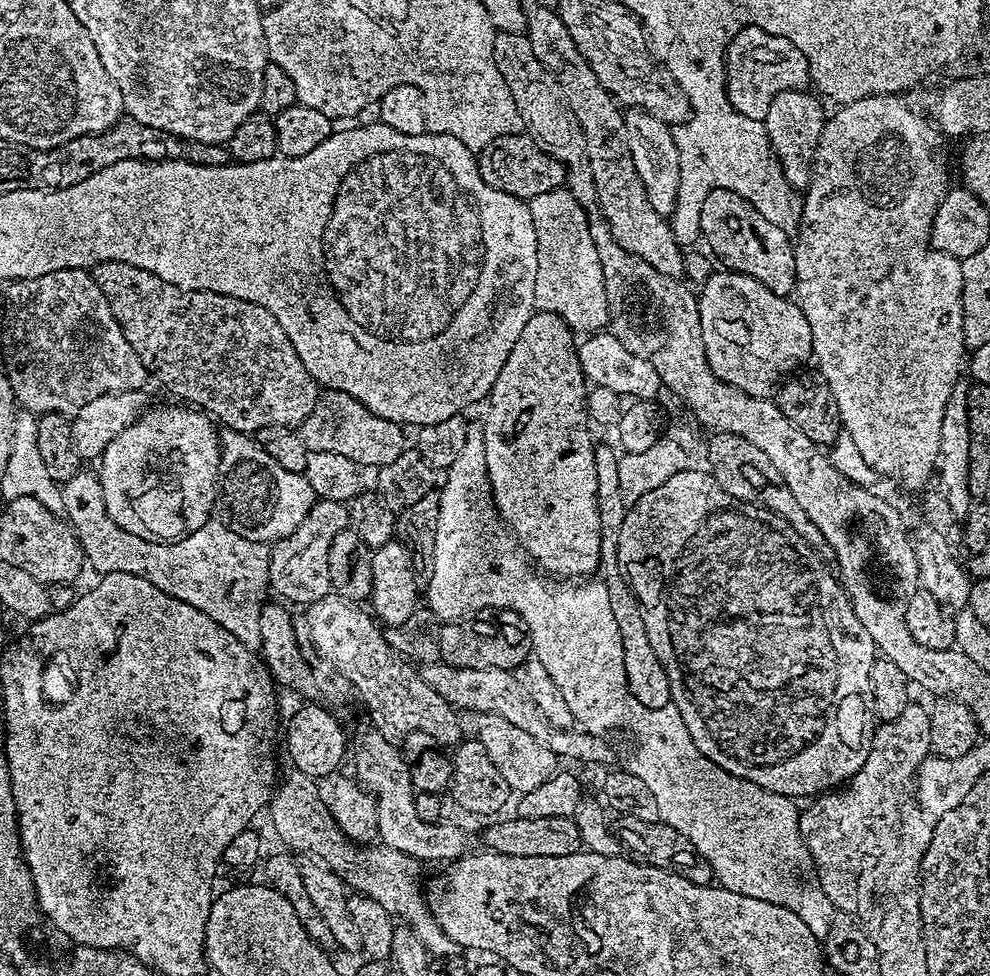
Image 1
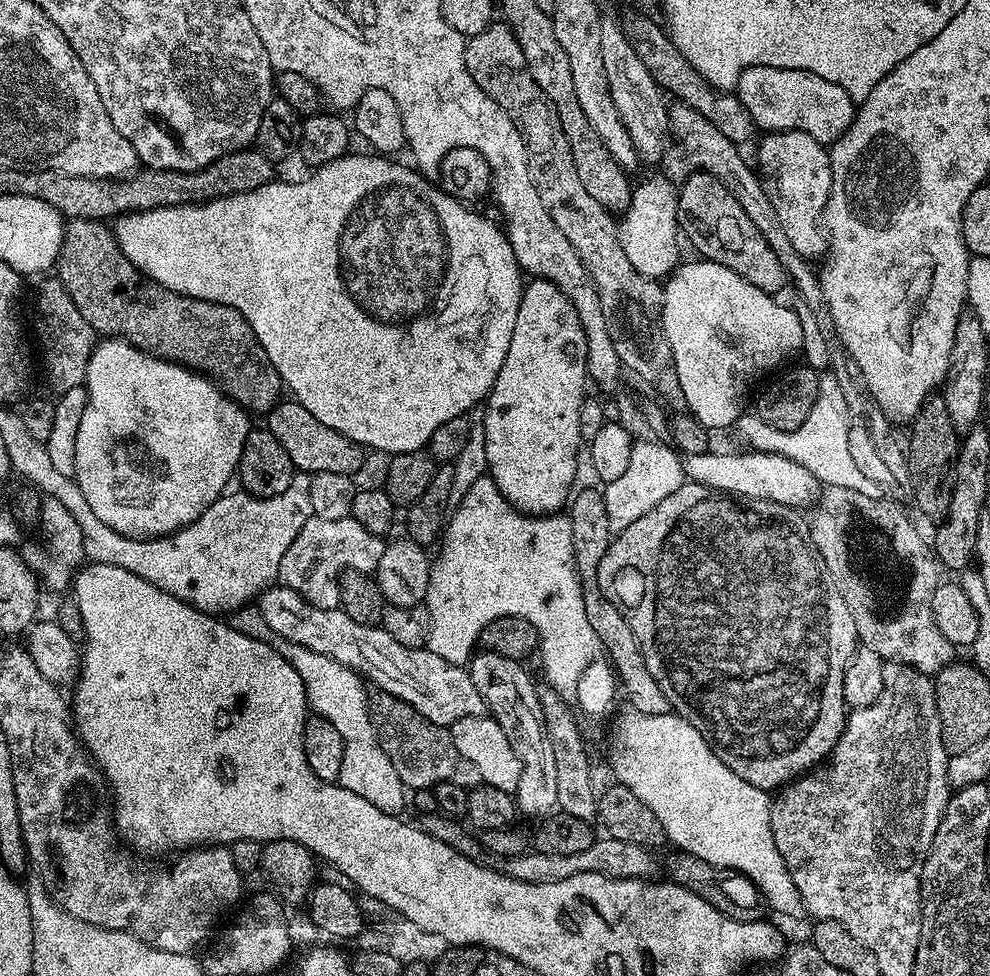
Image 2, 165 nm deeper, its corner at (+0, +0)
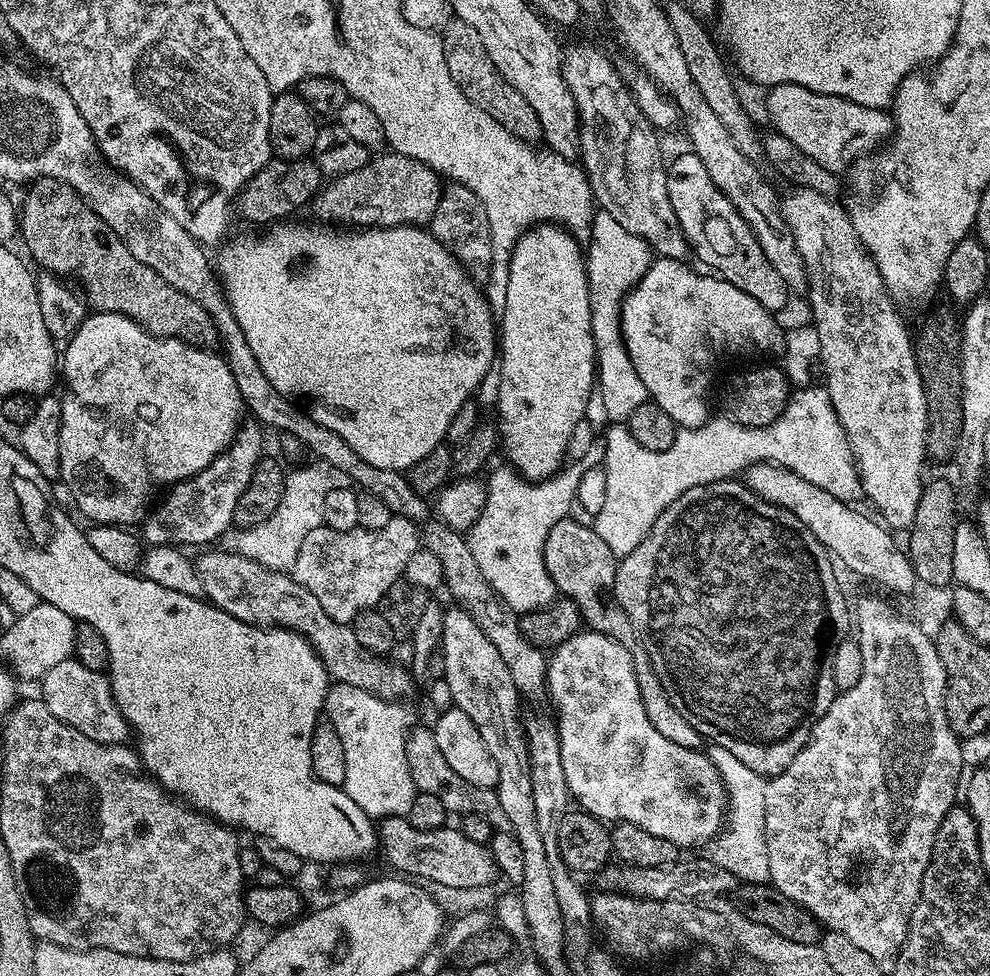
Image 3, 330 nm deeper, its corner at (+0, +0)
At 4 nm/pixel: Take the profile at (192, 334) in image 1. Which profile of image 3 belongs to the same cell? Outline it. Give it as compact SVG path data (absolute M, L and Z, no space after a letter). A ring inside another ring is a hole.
M54 178L31 181L24 208L18 212L18 232L28 252L45 273L71 278L82 289L89 309L130 318L151 336L182 340L186 344L212 346L218 340L216 325L197 300L174 290L162 274L142 266L110 230L110 226L66 182Z

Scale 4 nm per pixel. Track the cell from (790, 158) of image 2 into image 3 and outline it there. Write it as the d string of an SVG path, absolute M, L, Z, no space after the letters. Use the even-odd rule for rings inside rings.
M799 186L793 189L785 196L783 193L780 213L790 234L794 234L794 244L806 266L806 299L812 307L811 323L818 330L819 367L824 368L822 384L829 392L834 414L849 440L863 495L866 498L868 495L869 502L880 511L879 519L889 529L911 529L922 491L920 471L926 465L924 447L928 433L926 394L916 365L913 333L910 328L908 332L903 318L896 313L897 301L888 293L878 266L862 246L843 203L813 189Z

